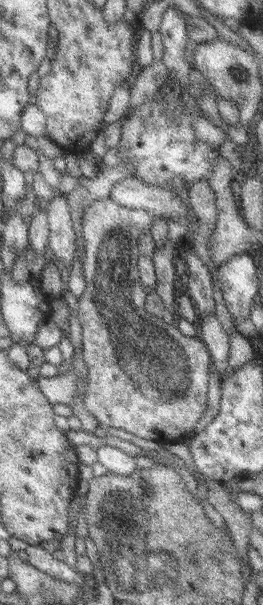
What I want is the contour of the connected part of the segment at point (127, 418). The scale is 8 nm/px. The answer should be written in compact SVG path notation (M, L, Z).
M108 197L89 202L88 206L83 210L81 218L81 233L84 245L84 261L82 262L81 269L83 270L83 279L86 286L83 293L77 297L78 313L76 315L78 324L81 326L82 360L87 368L87 383L84 398L82 398L82 406L86 408L90 416L97 420L97 424L100 424L102 427L118 429L144 440L153 440L163 446L164 444L180 444L180 442L185 442L187 434L193 430L199 418L203 416L206 404L206 390L208 390L206 384L208 384L208 373L212 365L210 355L208 355L205 345L200 340L184 336L177 328L170 325L173 319L172 313L168 312L168 310L163 309L159 317L154 317L141 309L136 309L130 304L129 292L132 286L137 283L137 268L135 266L137 265L136 258L139 256L139 250L137 249L138 237L141 232L150 233L149 230L152 223L156 222L156 220L163 220L163 218L160 218L160 216L150 216L144 210L128 209L119 206Z

